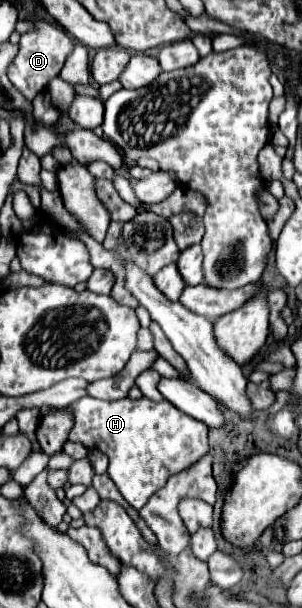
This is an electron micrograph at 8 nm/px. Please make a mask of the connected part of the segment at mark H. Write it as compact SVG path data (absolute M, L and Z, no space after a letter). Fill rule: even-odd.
M90 396L80 398L78 402L70 404L74 412L74 428L70 430L70 440L84 444L86 448L98 448L110 458L110 468L108 474L122 492L122 496L128 500L132 508L142 508L148 498L158 492L166 484L166 480L182 470L188 470L198 462L202 456L208 454L208 426L202 424L200 420L194 420L192 416L180 412L174 404L168 400L162 402L150 402L148 398L124 398L124 400L96 400Z

